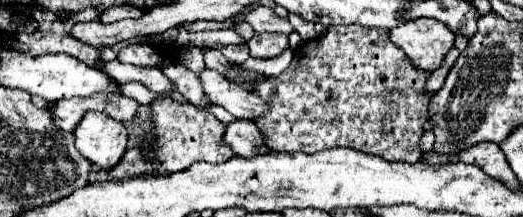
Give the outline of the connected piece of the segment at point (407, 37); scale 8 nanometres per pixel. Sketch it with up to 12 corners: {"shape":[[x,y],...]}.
{"shape":[[428,17],[400,21],[388,37],[416,67],[434,71],[454,33]]}

